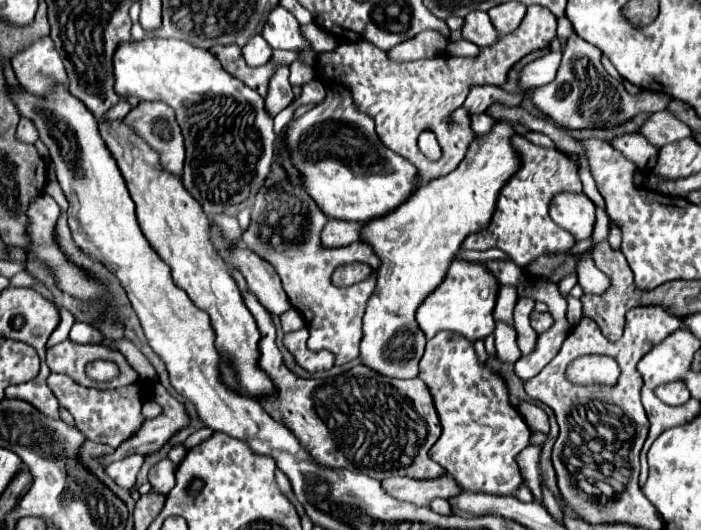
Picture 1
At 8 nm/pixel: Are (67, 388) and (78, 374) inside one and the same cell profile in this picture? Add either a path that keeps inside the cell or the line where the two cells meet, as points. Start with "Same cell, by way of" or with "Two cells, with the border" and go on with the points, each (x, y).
Two cells, with the border (51, 373), (66, 374), (66, 376), (70, 376), (74, 382), (82, 386), (100, 390), (119, 388), (138, 380)

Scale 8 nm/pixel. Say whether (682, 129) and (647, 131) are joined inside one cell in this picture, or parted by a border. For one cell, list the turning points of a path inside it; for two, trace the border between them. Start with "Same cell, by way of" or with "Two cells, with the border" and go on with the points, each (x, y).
Same cell, by way of (665, 120)

